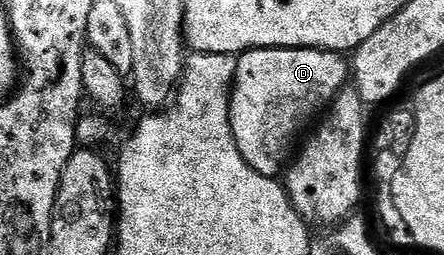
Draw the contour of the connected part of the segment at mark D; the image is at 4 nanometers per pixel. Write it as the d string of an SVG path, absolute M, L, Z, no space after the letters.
M249 49L248 52L239 54L228 110L238 151L254 171L258 171L263 177L275 178L285 168L293 152L292 140L296 137L300 120L304 116L314 116L316 109L323 105L331 106L341 96L340 88L347 81L349 84L350 65L344 60L341 54L332 53L328 49Z

